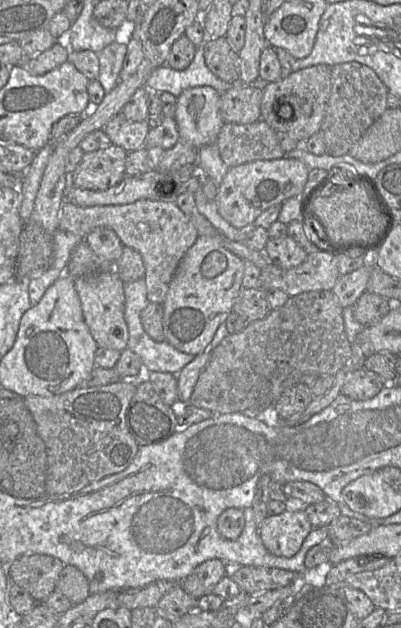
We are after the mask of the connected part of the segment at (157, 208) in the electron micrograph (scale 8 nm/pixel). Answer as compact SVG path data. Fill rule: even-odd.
M66 200L63 202L58 230L85 237L99 227L113 230L124 246L141 254L148 301L160 304L165 300L181 259L199 237L191 218L175 202L138 200L130 204L91 207L78 206Z

